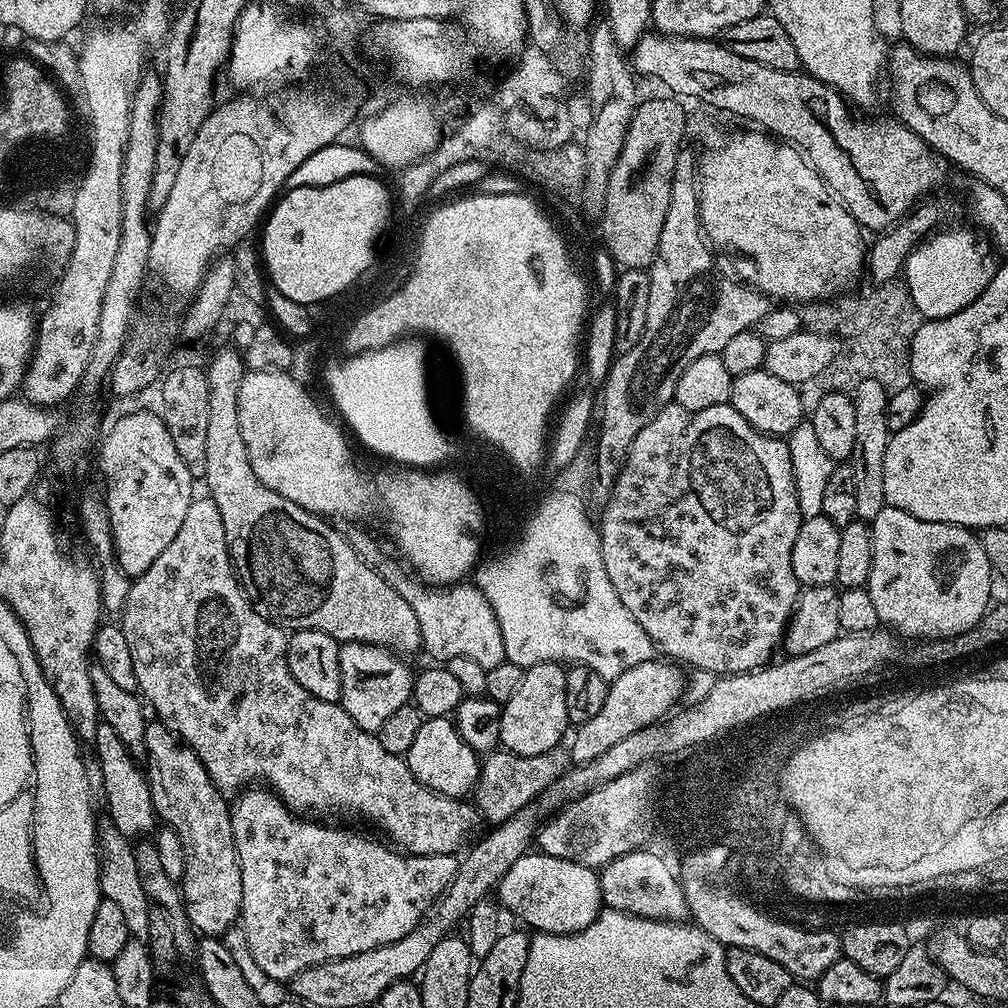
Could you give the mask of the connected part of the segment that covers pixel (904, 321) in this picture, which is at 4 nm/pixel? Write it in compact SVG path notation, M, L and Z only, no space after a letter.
M903 283L881 284L871 290L873 292L869 296L862 297L861 300L855 300L855 295L844 294L831 302L805 304L799 309L801 321L813 332L835 334L840 338L848 336L849 342L852 343L848 348L848 364L852 367L853 377L862 380L874 378L892 392L906 390L906 386L914 383L912 367L908 365L908 347L912 345L912 335L916 333L918 326L922 323L920 311L914 306L907 287Z

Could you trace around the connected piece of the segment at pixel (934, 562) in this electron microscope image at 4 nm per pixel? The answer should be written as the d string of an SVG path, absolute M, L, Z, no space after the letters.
M885 507L878 518L870 521L872 530L872 565L866 585L870 602L878 610L878 618L885 629L893 633L909 632L921 636L921 641L939 640L970 630L983 618L993 603L994 573L986 550L982 550L979 535L971 528L946 522L926 522L906 514L906 510Z

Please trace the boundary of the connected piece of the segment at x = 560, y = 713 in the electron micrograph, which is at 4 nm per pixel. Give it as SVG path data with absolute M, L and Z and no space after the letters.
M551 660L538 662L524 669L522 686L502 706L500 744L514 755L542 754L561 743L569 731L566 710L567 671L563 663Z

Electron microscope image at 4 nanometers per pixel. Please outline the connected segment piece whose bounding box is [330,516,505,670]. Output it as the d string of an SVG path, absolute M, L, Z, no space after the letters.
M336 516L330 523L332 528L338 530L350 542L358 558L385 579L409 603L417 615L421 647L435 659L435 663L447 664L454 658L464 657L473 659L478 666L486 670L505 663L505 643L502 641L501 626L498 625L497 616L485 592L475 583L458 582L445 588L426 585L416 579L397 557L392 558L385 544L380 542L376 535L362 529L364 527L357 521Z

